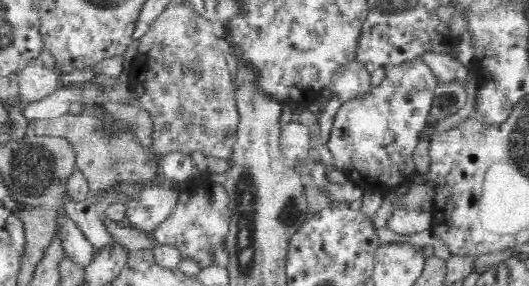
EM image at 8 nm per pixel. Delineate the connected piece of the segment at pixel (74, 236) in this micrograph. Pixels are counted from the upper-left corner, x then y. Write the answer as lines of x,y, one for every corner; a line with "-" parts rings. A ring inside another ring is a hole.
60,212
57,221
57,231
60,231
67,258
83,268
90,265
96,254
93,245
68,215
62,215

